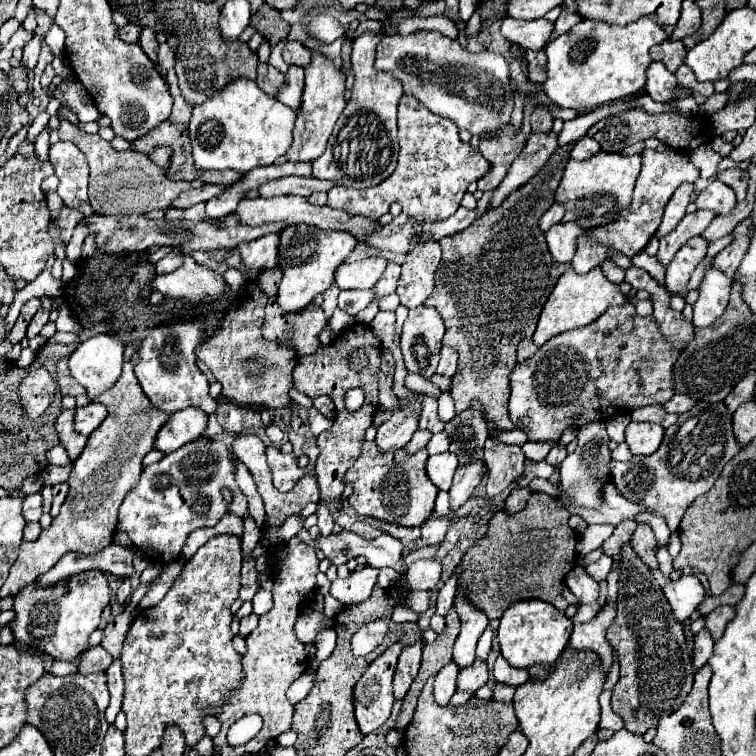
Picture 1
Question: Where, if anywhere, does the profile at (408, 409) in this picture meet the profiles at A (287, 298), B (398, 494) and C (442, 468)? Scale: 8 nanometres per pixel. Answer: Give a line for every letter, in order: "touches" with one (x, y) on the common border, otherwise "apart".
A: apart
B: touches (388, 448)
C: apart

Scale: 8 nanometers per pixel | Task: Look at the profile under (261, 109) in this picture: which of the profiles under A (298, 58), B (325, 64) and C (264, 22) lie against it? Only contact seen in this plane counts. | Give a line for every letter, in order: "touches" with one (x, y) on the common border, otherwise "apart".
A: apart
B: touches (292, 133)
C: apart

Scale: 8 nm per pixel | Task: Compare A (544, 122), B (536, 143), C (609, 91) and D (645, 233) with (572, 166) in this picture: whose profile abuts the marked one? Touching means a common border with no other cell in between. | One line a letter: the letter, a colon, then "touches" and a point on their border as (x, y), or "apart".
A: apart
B: apart
C: apart
D: touches (627, 205)

